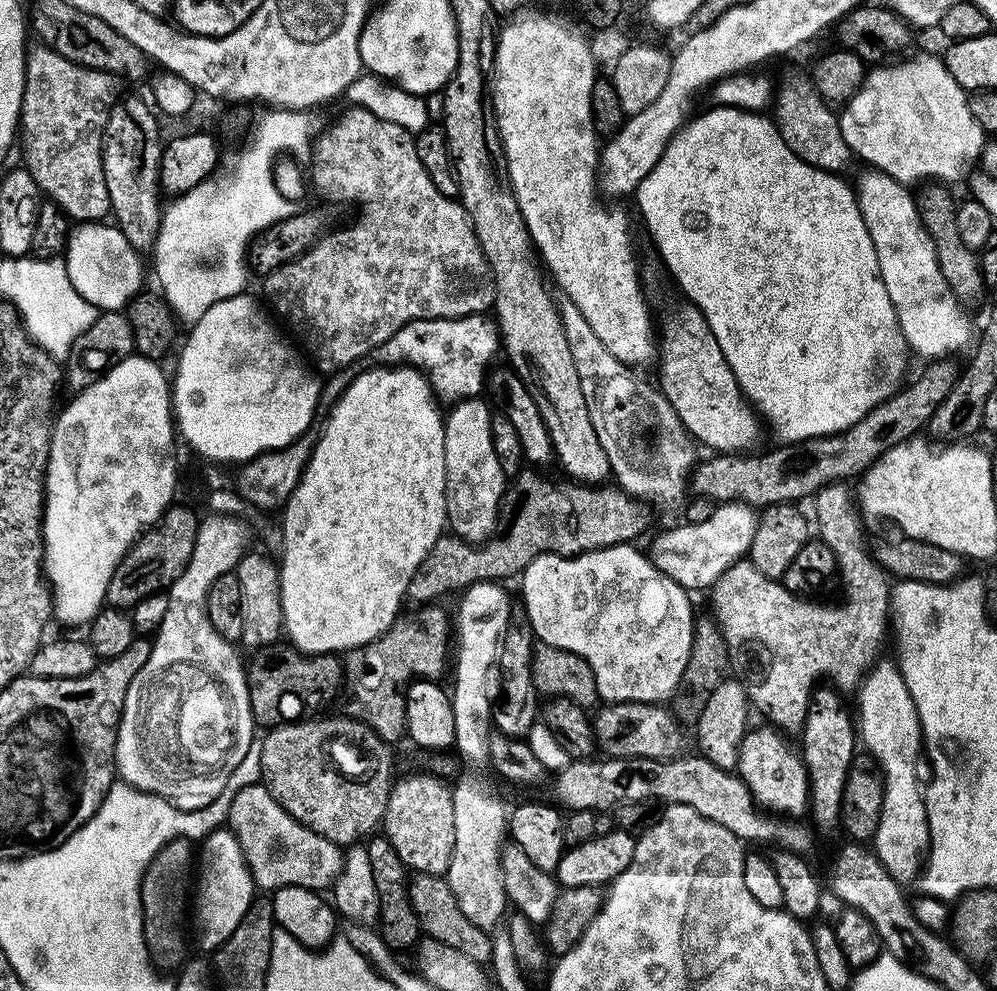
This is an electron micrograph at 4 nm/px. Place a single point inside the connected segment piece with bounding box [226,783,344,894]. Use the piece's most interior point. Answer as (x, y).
(280, 852)

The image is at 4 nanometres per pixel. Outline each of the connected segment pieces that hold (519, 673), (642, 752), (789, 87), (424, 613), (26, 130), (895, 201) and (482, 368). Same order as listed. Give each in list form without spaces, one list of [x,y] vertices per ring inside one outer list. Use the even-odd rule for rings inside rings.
[[[516,624],[506,629],[501,640],[501,647],[497,656],[498,677],[497,693],[492,704],[491,723],[504,736],[512,739],[527,737],[538,718],[536,700],[538,693],[532,685],[532,653],[534,651],[534,637],[527,625]]]
[[[618,703],[604,706],[598,716],[593,717],[593,734],[597,747],[611,759],[646,757],[648,760],[675,759],[683,750],[683,727],[675,716],[663,705],[646,703]]]
[[[796,76],[784,85],[777,87],[774,92],[774,123],[782,142],[790,146],[790,150],[802,162],[820,168],[824,172],[843,173],[843,168],[854,160],[853,154],[846,146],[846,138],[842,138],[840,117],[823,100],[812,87],[811,79]]]
[[[438,606],[421,607],[417,616],[405,615],[397,619],[392,627],[387,628],[377,640],[371,640],[369,644],[363,644],[360,648],[348,649],[342,660],[342,700],[344,696],[344,712],[361,720],[376,736],[381,736],[383,743],[388,746],[396,746],[396,743],[406,736],[404,719],[404,693],[408,685],[417,678],[429,681],[439,681],[443,674],[446,662],[450,660],[450,648],[448,652],[448,616]]]
[[[47,46],[39,47],[29,47],[24,57],[24,93],[18,125],[18,144],[24,147],[23,167],[34,178],[41,193],[54,201],[73,221],[103,221],[111,206],[102,164],[103,128],[118,99],[117,77],[110,72],[99,72],[97,68],[70,62],[70,58],[62,58],[62,54]]]
[[[873,168],[866,171],[858,180],[854,188],[856,203],[866,224],[867,233],[870,234],[874,244],[875,257],[878,258],[879,274],[886,292],[890,296],[891,304],[895,308],[896,317],[899,320],[900,330],[904,336],[907,347],[914,353],[920,354],[926,360],[940,360],[949,357],[948,354],[964,349],[975,339],[974,324],[967,312],[960,309],[962,302],[949,288],[949,283],[942,275],[938,264],[936,244],[928,231],[923,229],[923,220],[909,187],[890,178],[882,171]]]
[[[487,315],[463,316],[461,320],[415,320],[402,330],[398,330],[386,343],[378,346],[374,353],[375,359],[384,366],[404,365],[409,368],[415,368],[418,372],[423,372],[432,388],[432,394],[437,401],[444,400],[448,406],[453,406],[462,400],[472,397],[479,397],[482,390],[486,388],[486,381],[490,376],[490,369],[493,367],[492,359],[496,352],[501,351],[500,333],[493,321]]]

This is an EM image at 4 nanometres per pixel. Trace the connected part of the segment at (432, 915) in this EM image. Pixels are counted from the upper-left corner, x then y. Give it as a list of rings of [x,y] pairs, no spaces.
[[[415,873],[408,881],[408,897],[410,906],[420,923],[421,933],[427,939],[442,942],[442,946],[451,946],[454,950],[466,954],[466,958],[470,958],[475,964],[491,965],[492,936],[487,931],[474,926],[466,915],[462,914],[458,900],[443,875]]]

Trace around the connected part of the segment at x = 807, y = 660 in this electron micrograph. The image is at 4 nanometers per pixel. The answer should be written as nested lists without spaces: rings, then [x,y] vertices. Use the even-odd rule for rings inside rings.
[[[844,482],[828,484],[814,496],[816,516],[820,519],[818,536],[833,551],[838,579],[849,596],[848,602],[836,607],[812,604],[811,599],[788,591],[781,581],[767,579],[749,560],[733,563],[710,588],[710,610],[725,640],[729,665],[739,672],[737,675],[743,682],[749,705],[755,711],[757,709],[767,723],[788,734],[796,734],[803,729],[818,678],[827,675],[836,690],[844,694],[853,693],[859,687],[879,657],[878,650],[890,624],[890,577],[876,561],[870,540],[868,544],[864,537],[865,521],[854,503],[853,489],[851,492],[848,486]]]

